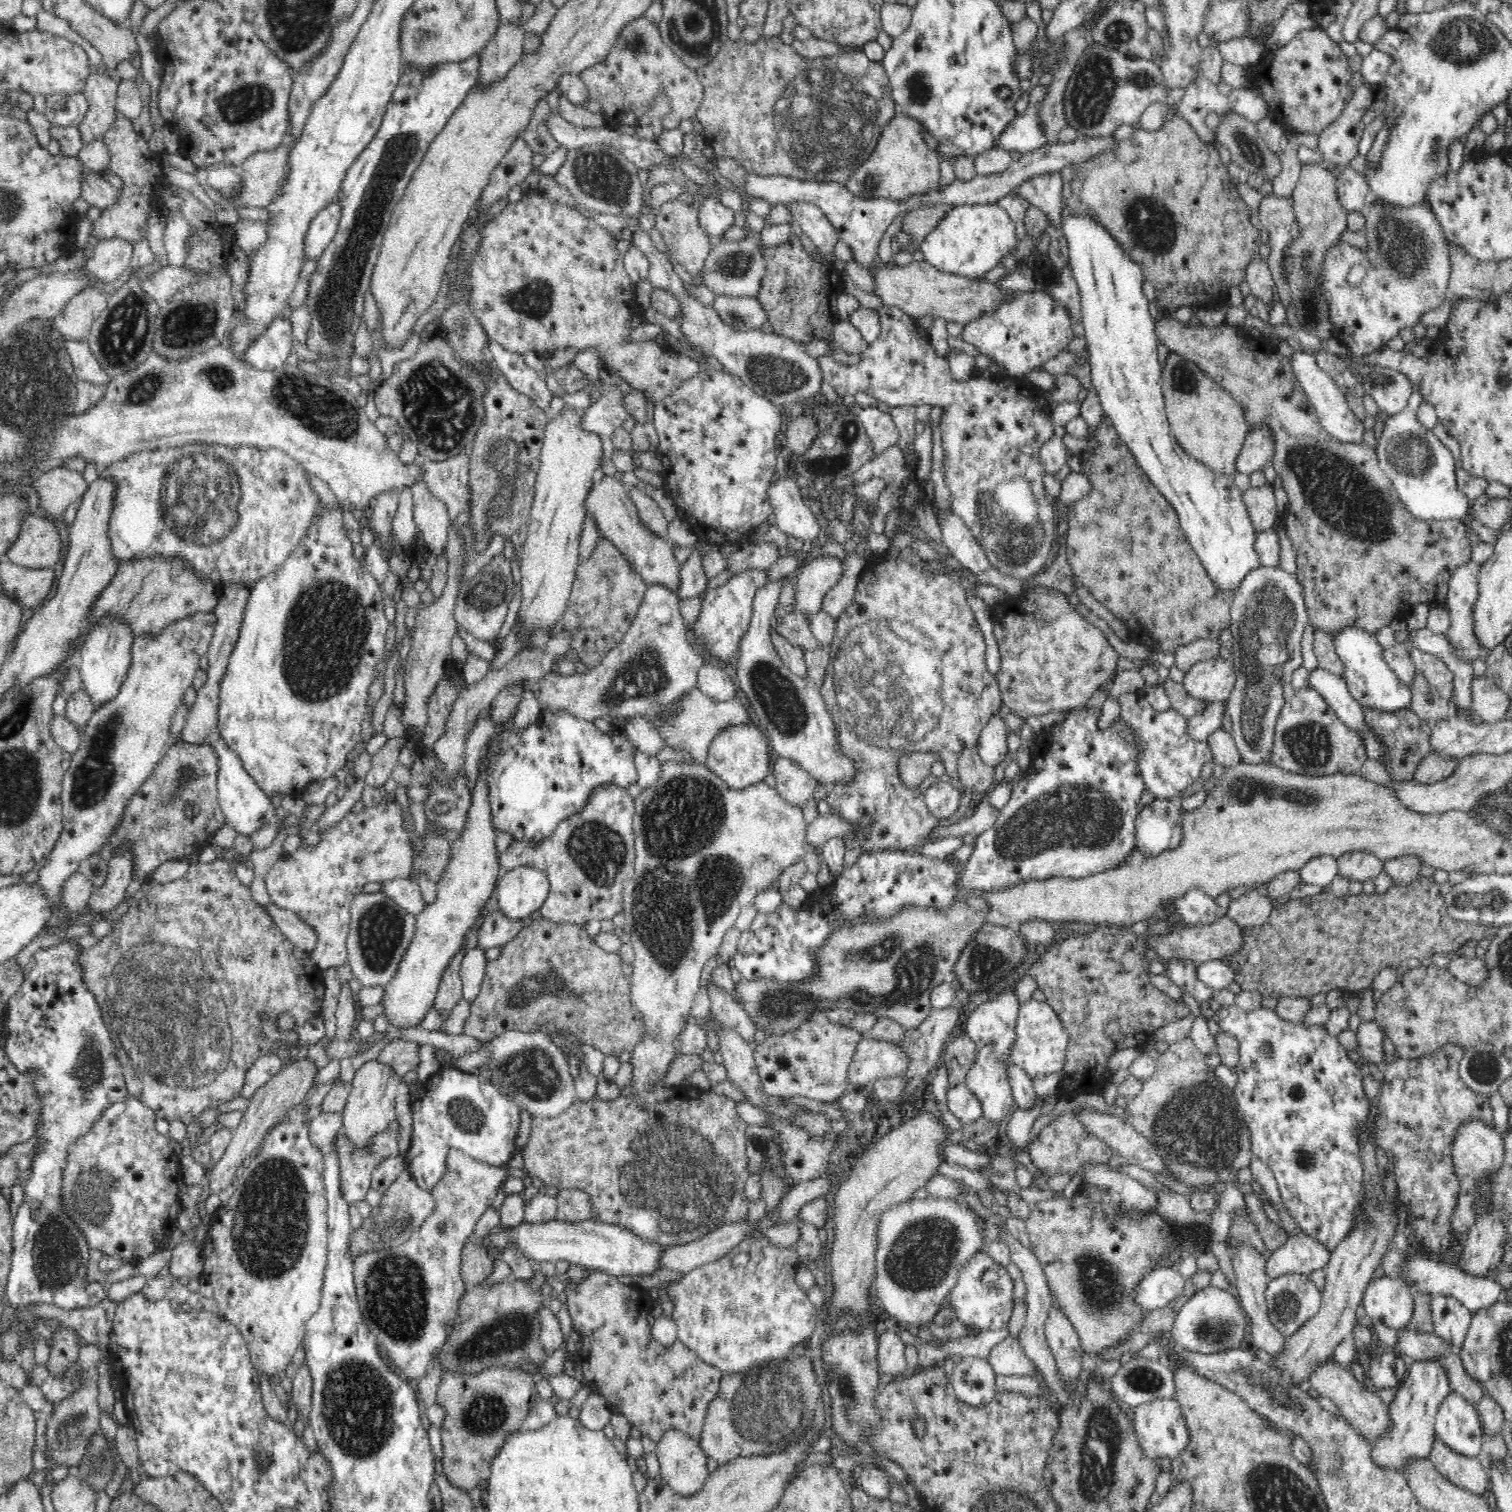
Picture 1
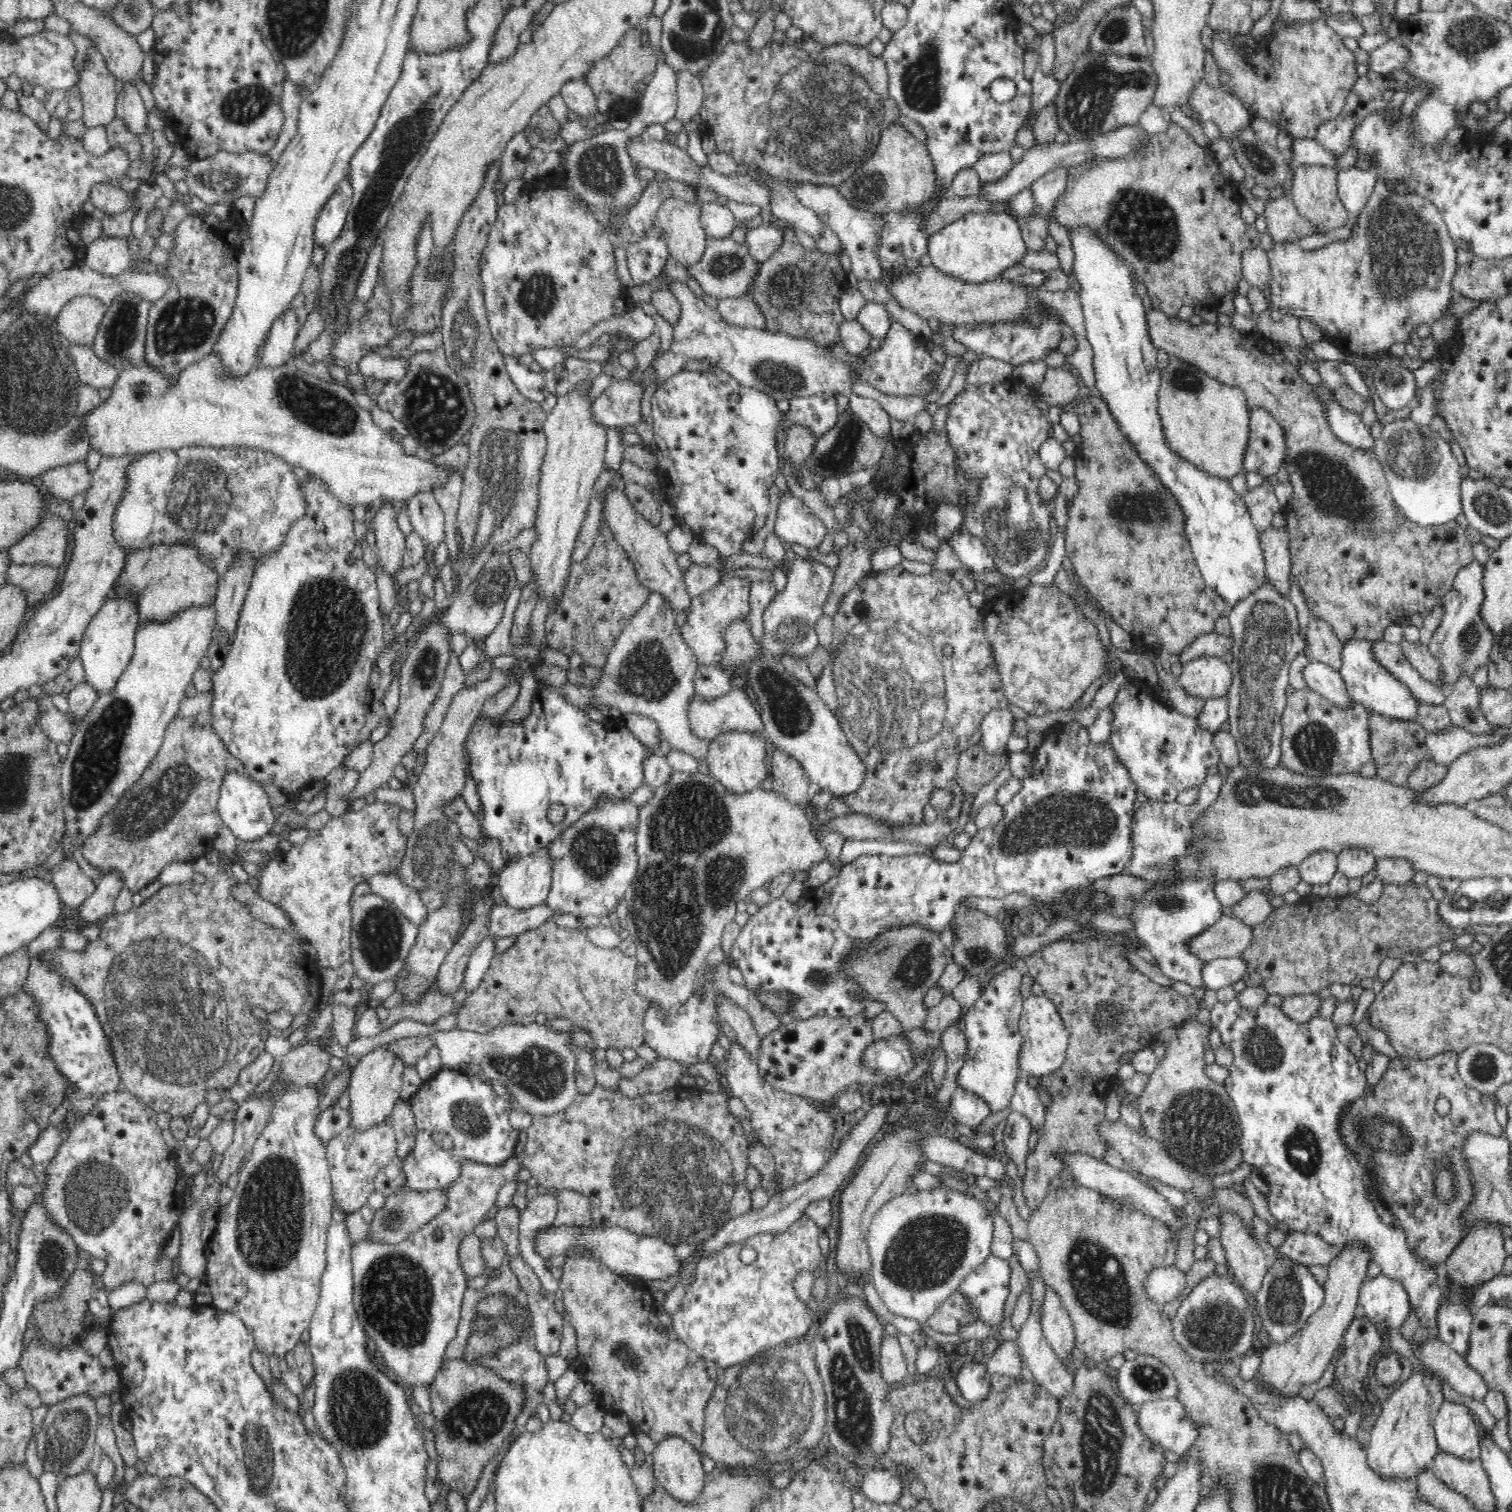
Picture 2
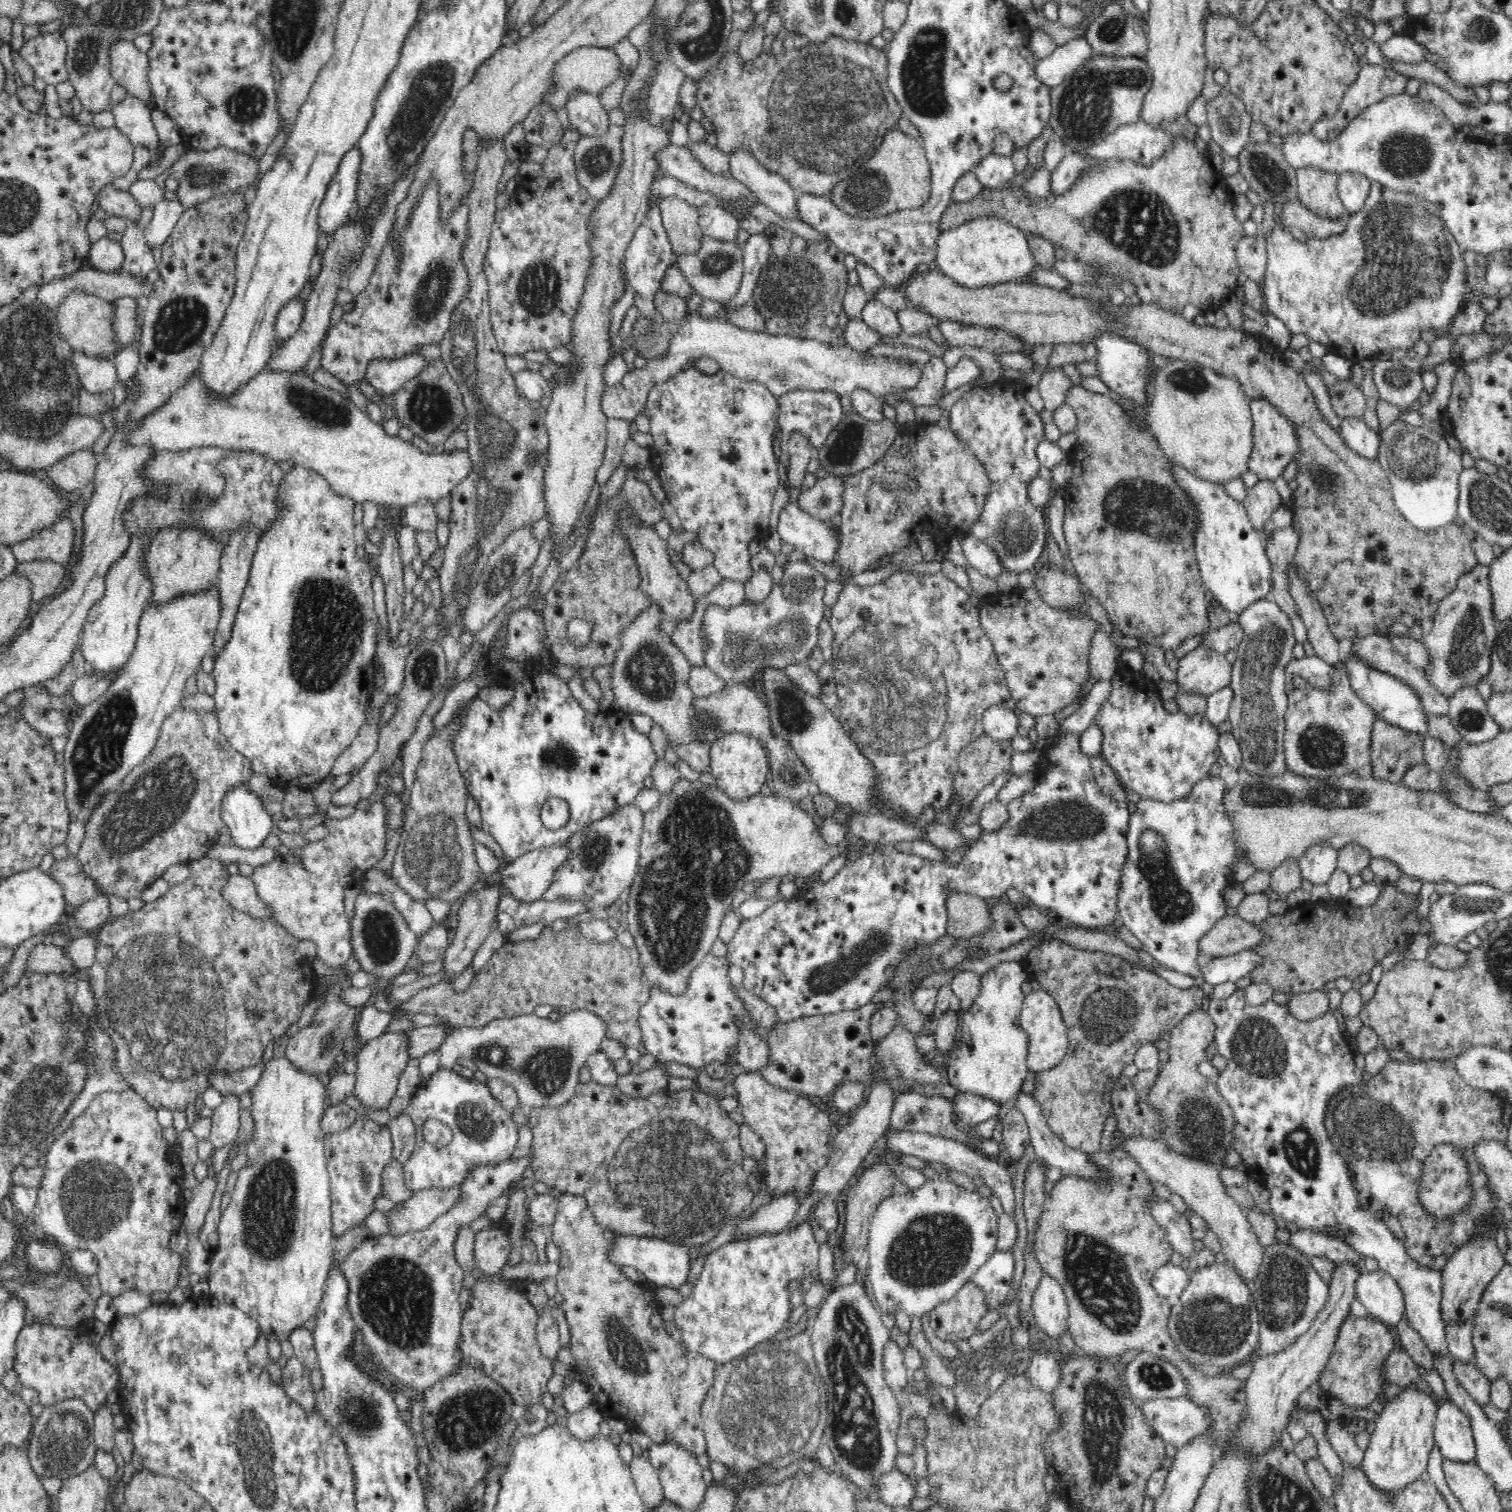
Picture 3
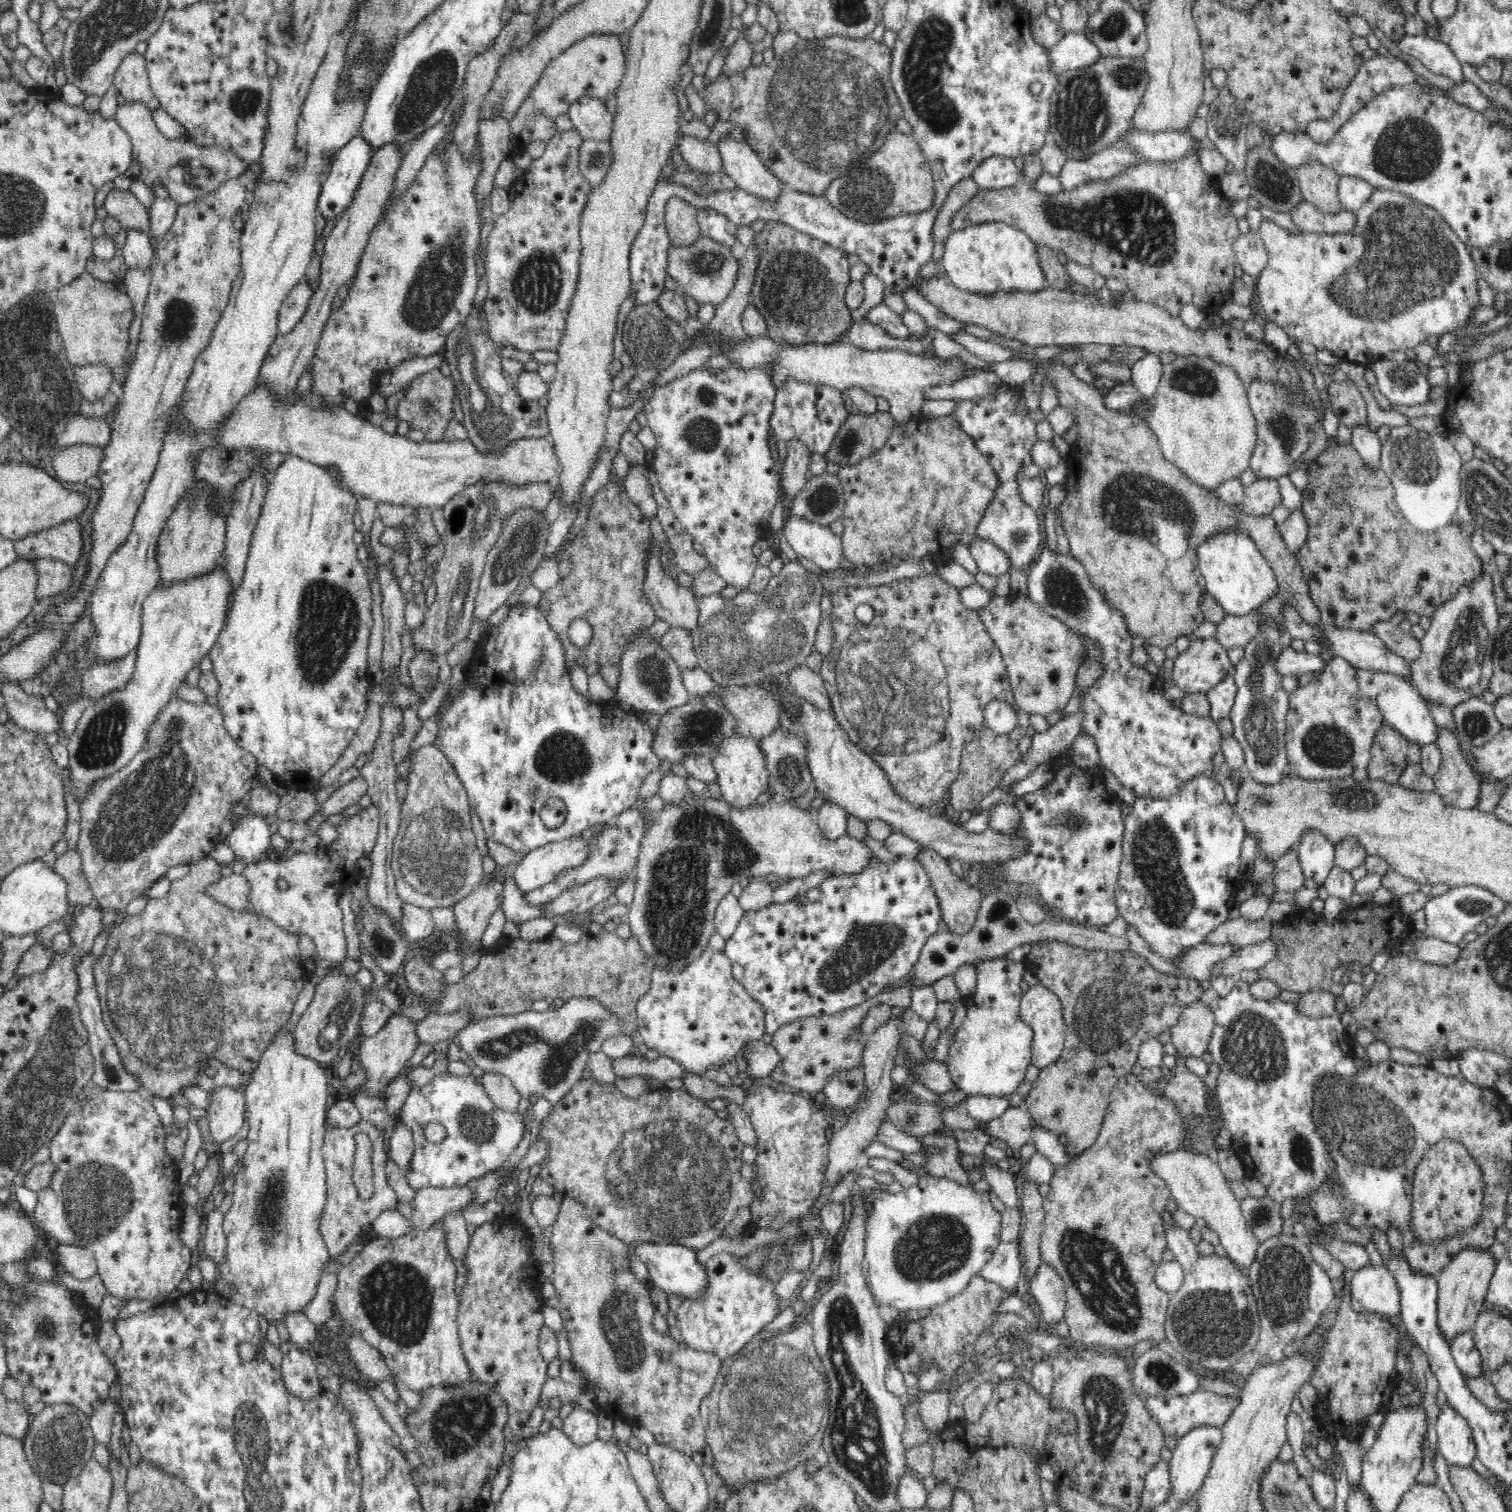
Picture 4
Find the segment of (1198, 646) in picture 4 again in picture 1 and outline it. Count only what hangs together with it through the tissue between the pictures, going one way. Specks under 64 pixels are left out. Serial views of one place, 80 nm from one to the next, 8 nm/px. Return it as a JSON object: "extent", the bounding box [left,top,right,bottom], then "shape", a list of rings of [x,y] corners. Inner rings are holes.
{"extent":[1183,656,1236,703],"shape":[[[1218,656],[1194,663],[1184,674],[1183,685],[1194,698],[1227,703],[1236,679],[1233,661]]]}

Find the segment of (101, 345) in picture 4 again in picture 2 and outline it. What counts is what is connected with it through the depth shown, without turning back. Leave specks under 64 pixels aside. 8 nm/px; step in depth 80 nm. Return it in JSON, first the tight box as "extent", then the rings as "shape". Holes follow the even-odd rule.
{"extent":[56,295,106,347],"shape":[[[82,295],[69,300],[56,316],[57,330],[63,338],[77,345],[90,347],[96,330],[104,316],[106,306],[92,295]]]}

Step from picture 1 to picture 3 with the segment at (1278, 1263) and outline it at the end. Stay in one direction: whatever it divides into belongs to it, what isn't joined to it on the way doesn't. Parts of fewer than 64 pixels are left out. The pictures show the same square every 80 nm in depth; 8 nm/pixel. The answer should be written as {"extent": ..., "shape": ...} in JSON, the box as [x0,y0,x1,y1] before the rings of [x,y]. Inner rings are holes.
{"extent":[1288,1229,1364,1264],"shape":[[[1308,1229],[1297,1230],[1290,1236],[1288,1245],[1300,1250],[1300,1253],[1306,1255],[1308,1260],[1312,1257],[1324,1257],[1335,1263],[1349,1260],[1353,1264],[1356,1262],[1363,1264],[1364,1260],[1364,1256],[1358,1254],[1350,1245],[1337,1238],[1328,1238]]]}

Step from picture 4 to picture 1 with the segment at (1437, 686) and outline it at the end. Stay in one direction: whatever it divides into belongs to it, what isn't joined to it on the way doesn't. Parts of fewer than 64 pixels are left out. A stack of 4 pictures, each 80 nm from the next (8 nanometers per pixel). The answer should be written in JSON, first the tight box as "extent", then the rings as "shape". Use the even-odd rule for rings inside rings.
{"extent":[1445,561,1488,661],"shape":[[[1469,561],[1460,565],[1452,572],[1449,578],[1448,592],[1445,602],[1450,607],[1450,630],[1447,632],[1447,640],[1452,648],[1454,644],[1460,648],[1459,656],[1463,661],[1472,658],[1484,659],[1488,651],[1479,646],[1474,634],[1475,622],[1473,622],[1473,607],[1478,598],[1478,576],[1480,565]]]}

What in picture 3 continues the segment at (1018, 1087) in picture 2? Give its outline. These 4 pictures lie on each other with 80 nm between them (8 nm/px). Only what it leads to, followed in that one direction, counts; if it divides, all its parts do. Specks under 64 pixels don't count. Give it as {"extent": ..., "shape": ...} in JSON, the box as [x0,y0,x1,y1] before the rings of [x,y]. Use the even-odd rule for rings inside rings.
{"extent":[1015,1090,1112,1182],"shape":[[[1022,1090],[1018,1092],[1015,1107],[1018,1112],[1021,1112],[1026,1119],[1029,1135],[1031,1138],[1031,1144],[1035,1148],[1035,1156],[1039,1157],[1052,1167],[1059,1168],[1064,1175],[1076,1174],[1078,1177],[1084,1178],[1086,1181],[1092,1182],[1112,1182],[1111,1174],[1109,1170],[1105,1170],[1103,1166],[1095,1164],[1092,1160],[1087,1160],[1085,1153],[1079,1150],[1067,1147],[1058,1137],[1052,1135],[1050,1127],[1044,1118],[1041,1117],[1040,1104],[1036,1102],[1036,1099],[1032,1099],[1032,1094],[1026,1094]]]}

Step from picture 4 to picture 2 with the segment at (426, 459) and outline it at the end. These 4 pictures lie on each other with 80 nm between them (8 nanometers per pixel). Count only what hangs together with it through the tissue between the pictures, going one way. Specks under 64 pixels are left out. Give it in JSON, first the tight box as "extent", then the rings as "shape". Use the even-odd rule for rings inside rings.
{"extent":[68,352,451,509],"shape":[[[211,352],[178,376],[165,376],[145,362],[124,368],[109,387],[108,398],[98,408],[79,416],[78,428],[68,434],[68,441],[86,439],[90,450],[96,450],[101,458],[139,456],[158,449],[176,450],[190,446],[253,448],[270,452],[316,474],[329,487],[329,492],[351,509],[358,504],[369,507],[376,500],[409,501],[418,492],[429,492],[447,484],[451,472],[446,467],[440,467],[430,459],[424,461],[416,455],[404,454],[402,445],[392,441],[391,435],[374,424],[370,411],[360,407],[353,393],[341,383],[325,381],[298,369],[292,362],[272,368],[256,366],[240,377],[229,376],[221,368],[221,357]]]}

